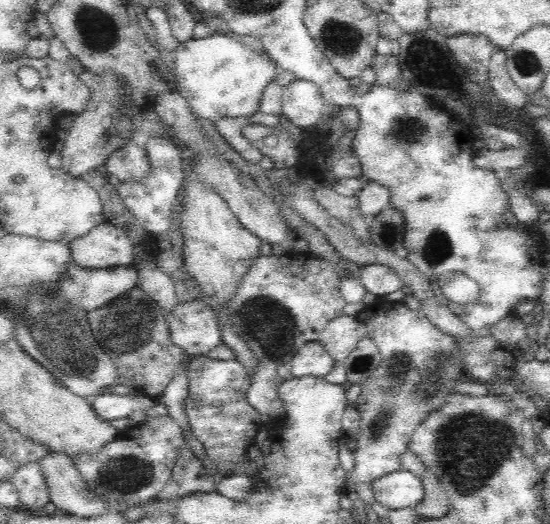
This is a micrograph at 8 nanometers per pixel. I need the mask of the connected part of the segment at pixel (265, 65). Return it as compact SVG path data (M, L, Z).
M212 34L202 40L188 40L176 48L174 88L186 98L200 120L218 122L222 118L248 118L260 112L264 90L278 76L278 66L268 54L258 54L236 40L236 36Z

